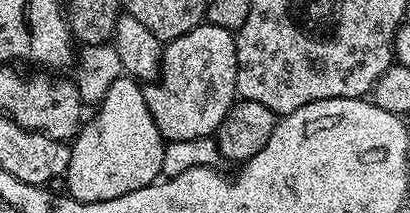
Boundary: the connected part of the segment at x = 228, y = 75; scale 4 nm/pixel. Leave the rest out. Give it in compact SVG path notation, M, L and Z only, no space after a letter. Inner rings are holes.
M203 23L188 31L188 35L180 35L180 39L165 42L162 50L162 67L157 81L147 84L144 92L148 111L152 111L152 119L167 142L187 141L201 137L213 138L218 132L220 123L228 115L228 111L236 104L236 43L235 34L224 31L224 27L216 27Z

